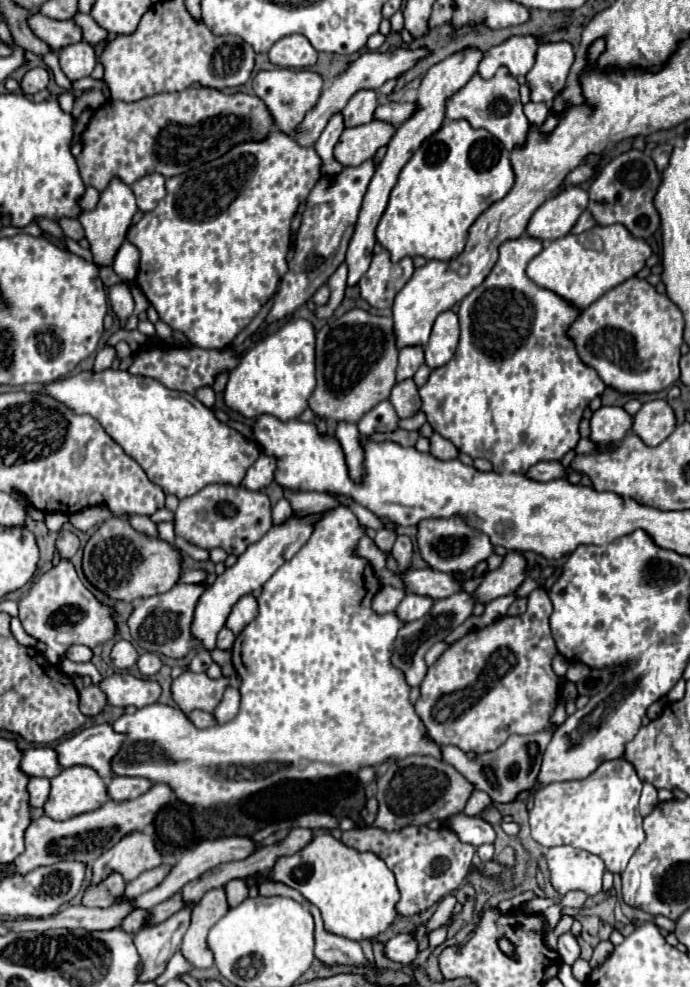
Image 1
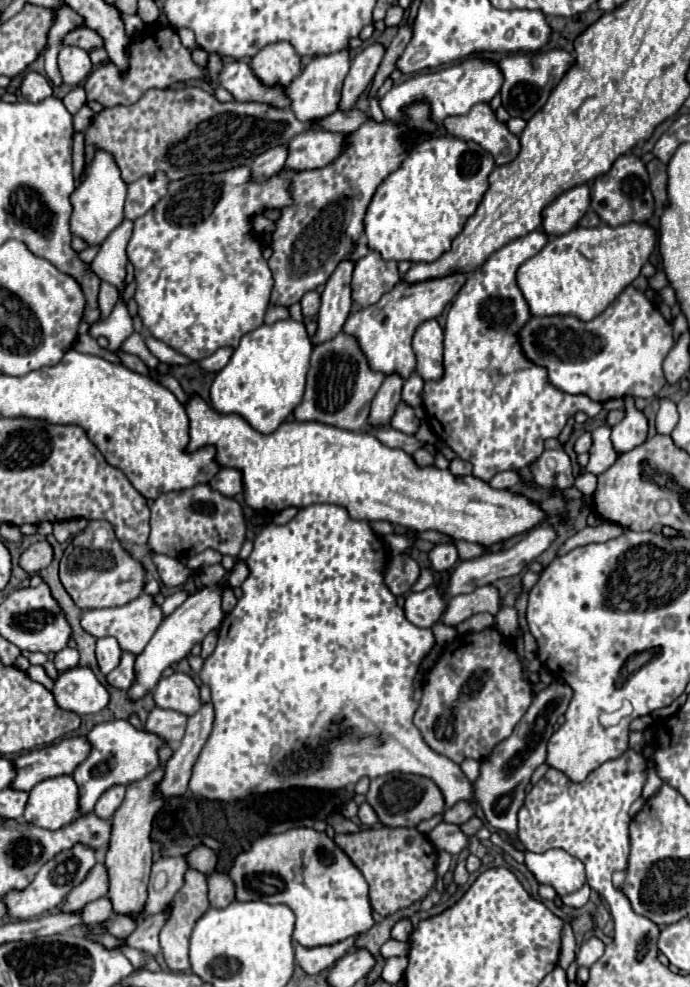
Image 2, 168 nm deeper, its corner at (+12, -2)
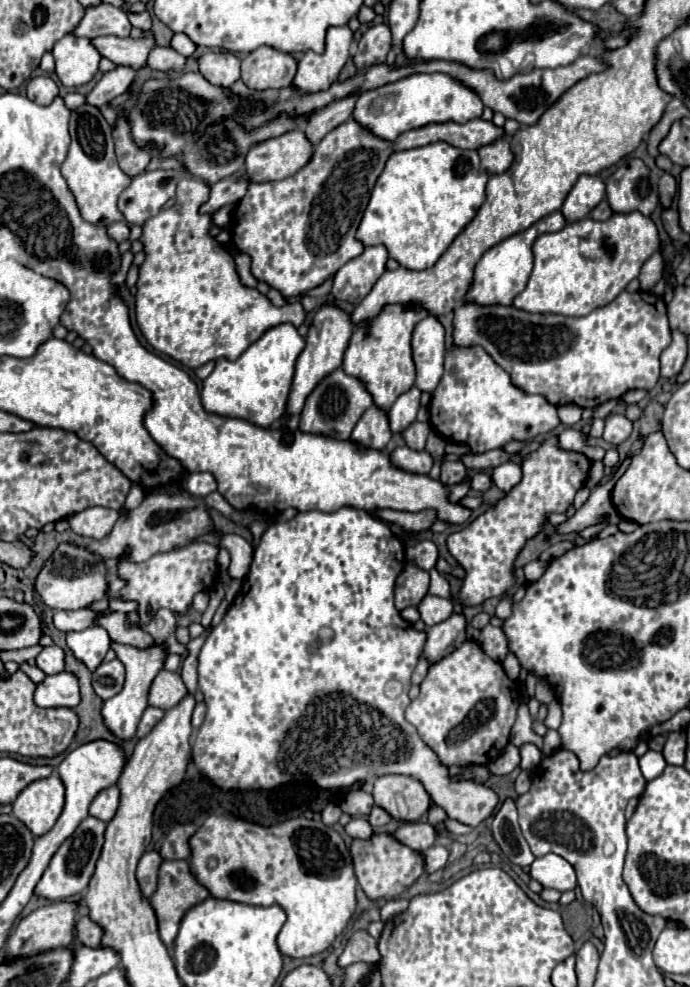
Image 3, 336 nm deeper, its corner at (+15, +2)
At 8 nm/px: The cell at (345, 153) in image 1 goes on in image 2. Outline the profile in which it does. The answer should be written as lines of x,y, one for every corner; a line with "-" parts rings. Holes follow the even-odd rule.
314,128
308,132
302,132
300,136
294,136
290,140
290,156
284,164
288,170
312,170
312,168
324,168
336,160
344,148
346,138
350,134
344,132
330,132
324,128

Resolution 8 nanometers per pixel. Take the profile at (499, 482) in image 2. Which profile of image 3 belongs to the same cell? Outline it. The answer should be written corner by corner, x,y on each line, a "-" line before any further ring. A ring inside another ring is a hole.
479,472
471,478
471,488
477,490
477,492
485,492
489,486
491,486
491,478
485,472

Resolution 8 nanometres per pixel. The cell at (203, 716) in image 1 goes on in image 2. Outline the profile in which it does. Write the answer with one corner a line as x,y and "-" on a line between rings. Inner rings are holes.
154,708
146,720
146,730
156,732
158,736
166,738
168,744
176,746
186,732
186,722
188,722
188,716
184,716
176,710

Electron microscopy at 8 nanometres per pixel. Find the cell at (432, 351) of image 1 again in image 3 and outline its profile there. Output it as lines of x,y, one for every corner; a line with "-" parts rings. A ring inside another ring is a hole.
427,316
413,330
413,362
417,366
415,386
421,392
433,392
443,376
445,328
435,316

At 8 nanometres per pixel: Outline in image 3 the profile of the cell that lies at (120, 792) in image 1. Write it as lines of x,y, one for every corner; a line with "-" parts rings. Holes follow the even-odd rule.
109,786
109,788
101,790
95,796
95,800
89,806
89,814
99,818
99,820
109,822
115,816
117,806
119,806
119,788
117,786

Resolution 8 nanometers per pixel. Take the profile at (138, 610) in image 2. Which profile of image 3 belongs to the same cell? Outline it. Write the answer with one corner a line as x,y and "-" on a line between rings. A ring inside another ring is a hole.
87,608
81,610
57,610
53,612
53,626
61,632
73,632
73,630
85,630
89,626
95,626
97,612
91,612

